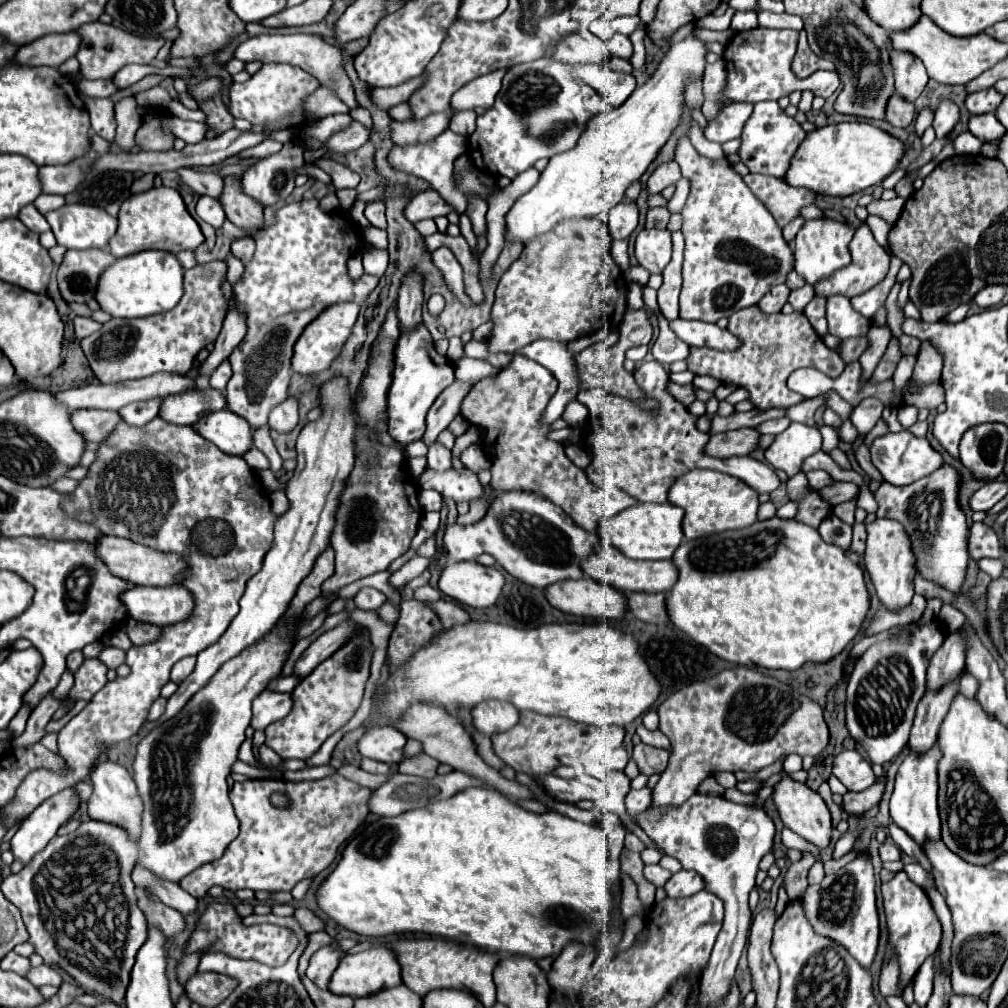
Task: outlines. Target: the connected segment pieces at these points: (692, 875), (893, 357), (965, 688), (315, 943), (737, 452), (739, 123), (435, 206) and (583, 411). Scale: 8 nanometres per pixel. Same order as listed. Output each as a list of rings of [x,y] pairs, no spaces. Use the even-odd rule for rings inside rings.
[[[679,870],[665,882],[663,888],[669,898],[687,898],[703,890],[703,878],[693,870]]]
[[[891,338],[881,362],[877,364],[875,368],[875,374],[873,374],[873,382],[883,382],[885,378],[891,376],[891,372],[897,368],[901,360],[901,350],[899,350],[899,338]]]
[[[961,674],[961,678],[959,678],[959,686],[961,686],[961,694],[965,694],[965,696],[975,696],[979,684],[977,684],[975,678]]]
[[[324,931],[315,932],[309,936],[308,946],[299,959],[299,976],[305,975],[311,956],[319,950],[319,948],[331,944],[332,942],[332,938]]]
[[[739,428],[733,432],[713,434],[705,446],[705,454],[713,458],[731,458],[731,456],[747,456],[755,450],[759,440],[759,432],[751,428]]]
[[[727,104],[717,118],[707,122],[705,138],[713,142],[727,142],[741,136],[741,130],[745,126],[745,120],[751,116],[753,104]]]
[[[425,190],[417,194],[405,208],[405,216],[411,222],[419,222],[425,218],[437,218],[437,216],[447,216],[451,214],[453,208],[439,196],[435,190]]]
[[[571,402],[567,406],[567,412],[563,414],[563,418],[569,422],[569,426],[583,426],[587,416],[589,416],[589,410],[581,402]]]

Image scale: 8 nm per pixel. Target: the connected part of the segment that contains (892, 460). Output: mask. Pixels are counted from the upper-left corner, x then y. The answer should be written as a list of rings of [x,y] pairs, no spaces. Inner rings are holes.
[[[901,430],[899,434],[885,434],[881,438],[877,438],[871,446],[871,460],[875,464],[875,468],[883,474],[883,478],[889,484],[895,486],[905,486],[911,484],[923,476],[929,476],[931,472],[935,472],[935,468],[943,466],[943,456],[941,452],[937,452],[927,438],[917,438],[913,436],[909,430]]]

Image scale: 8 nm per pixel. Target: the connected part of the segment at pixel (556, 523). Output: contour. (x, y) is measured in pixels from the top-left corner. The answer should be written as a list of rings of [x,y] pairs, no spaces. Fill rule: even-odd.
[[[507,492],[495,500],[481,522],[471,526],[447,526],[445,548],[453,562],[475,560],[477,550],[487,552],[517,580],[535,588],[547,588],[551,586],[549,570],[553,568],[549,558],[559,558],[559,582],[581,580],[585,576],[581,562],[595,552],[599,538],[599,534],[575,526],[575,522],[551,500],[533,492]]]

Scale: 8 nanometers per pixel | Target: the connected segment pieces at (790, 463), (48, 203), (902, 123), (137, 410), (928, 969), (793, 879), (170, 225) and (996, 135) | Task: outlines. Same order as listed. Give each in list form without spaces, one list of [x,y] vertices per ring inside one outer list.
[[[791,422],[785,432],[775,436],[775,444],[765,450],[765,460],[773,468],[781,468],[793,476],[801,470],[803,460],[819,451],[821,446],[822,436],[815,428]]]
[[[41,194],[35,202],[33,202],[35,206],[37,206],[37,210],[41,212],[41,214],[47,214],[49,210],[55,210],[55,208],[61,208],[63,204],[65,204],[65,200],[63,200],[63,196],[53,196],[53,194]]]
[[[891,94],[891,100],[887,100],[887,114],[885,120],[893,126],[905,128],[913,122],[915,118],[915,108],[911,102],[903,100],[899,94]]]
[[[155,398],[155,400],[143,400],[139,404],[127,404],[125,408],[117,410],[119,416],[133,426],[145,426],[149,420],[153,420],[159,414],[159,408],[163,404],[163,398]]]
[[[931,954],[923,966],[919,968],[917,976],[915,976],[915,982],[913,982],[913,992],[915,992],[915,1002],[919,1006],[925,1006],[929,996],[931,996],[931,990],[933,990],[933,978],[935,978],[935,954]]]
[[[803,852],[803,858],[787,868],[785,886],[787,886],[789,900],[803,898],[805,888],[807,888],[807,870],[813,866],[813,862],[815,862],[815,856],[809,852]]]
[[[151,188],[141,194],[131,194],[119,210],[117,234],[109,240],[109,252],[115,258],[131,256],[143,250],[167,250],[177,254],[179,250],[197,248],[205,240],[199,224],[187,212],[181,194],[175,188]]]
[[[983,114],[983,116],[971,116],[969,120],[969,132],[973,132],[981,142],[991,142],[999,140],[1007,134],[1003,124],[993,114]]]

